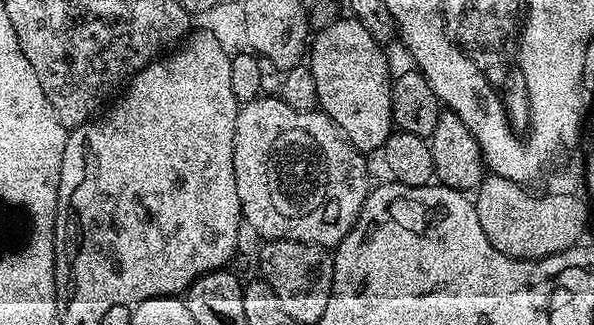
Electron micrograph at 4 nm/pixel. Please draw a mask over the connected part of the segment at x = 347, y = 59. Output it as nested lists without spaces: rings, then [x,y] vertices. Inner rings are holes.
[[[352,16],[339,17],[317,31],[308,46],[308,65],[316,80],[320,110],[363,152],[381,151],[394,126],[390,99],[392,73],[382,50],[385,49],[370,35],[368,28]]]

